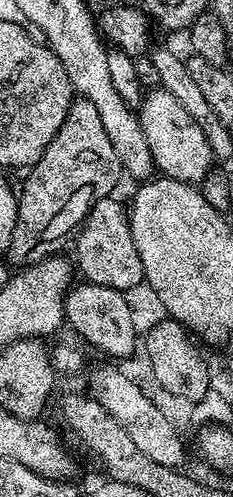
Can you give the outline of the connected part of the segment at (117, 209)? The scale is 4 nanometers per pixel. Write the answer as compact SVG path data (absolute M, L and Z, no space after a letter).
M115 196L93 200L84 224L79 226L76 237L76 257L74 265L85 282L90 285L101 285L121 291L129 291L135 285L143 286L144 268L134 247L134 235L128 222L129 210Z

